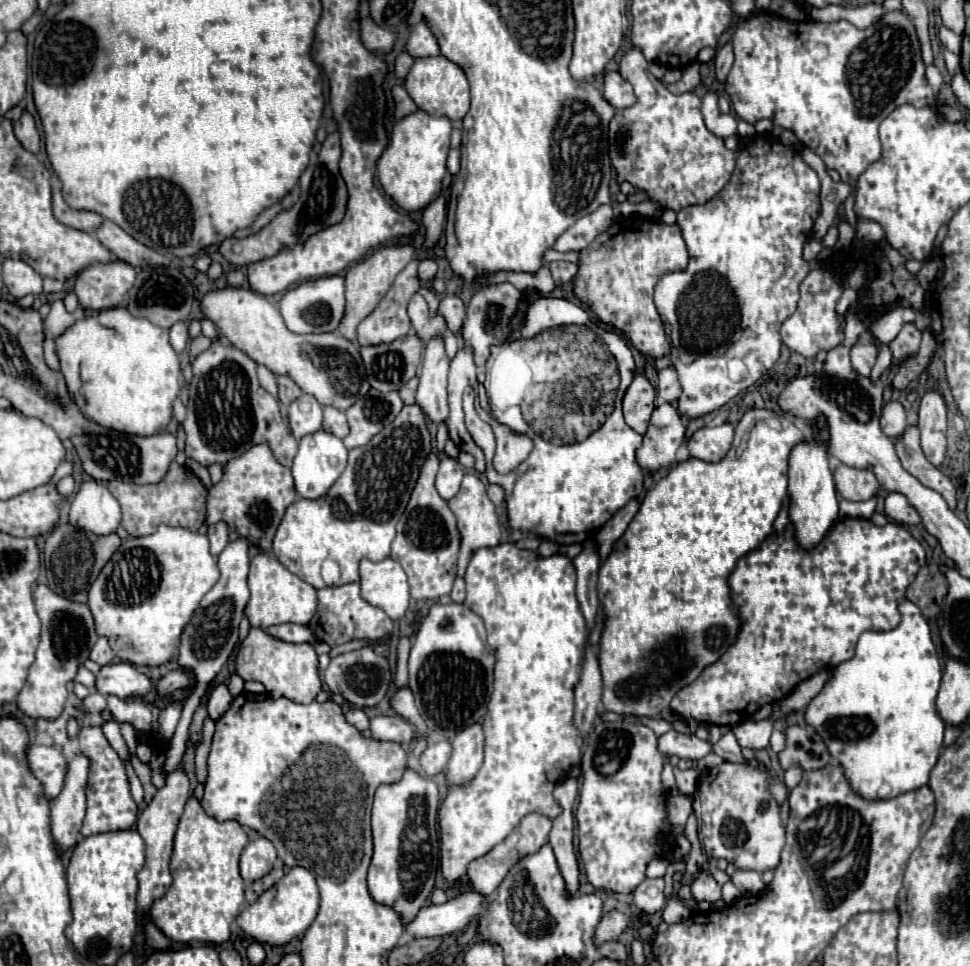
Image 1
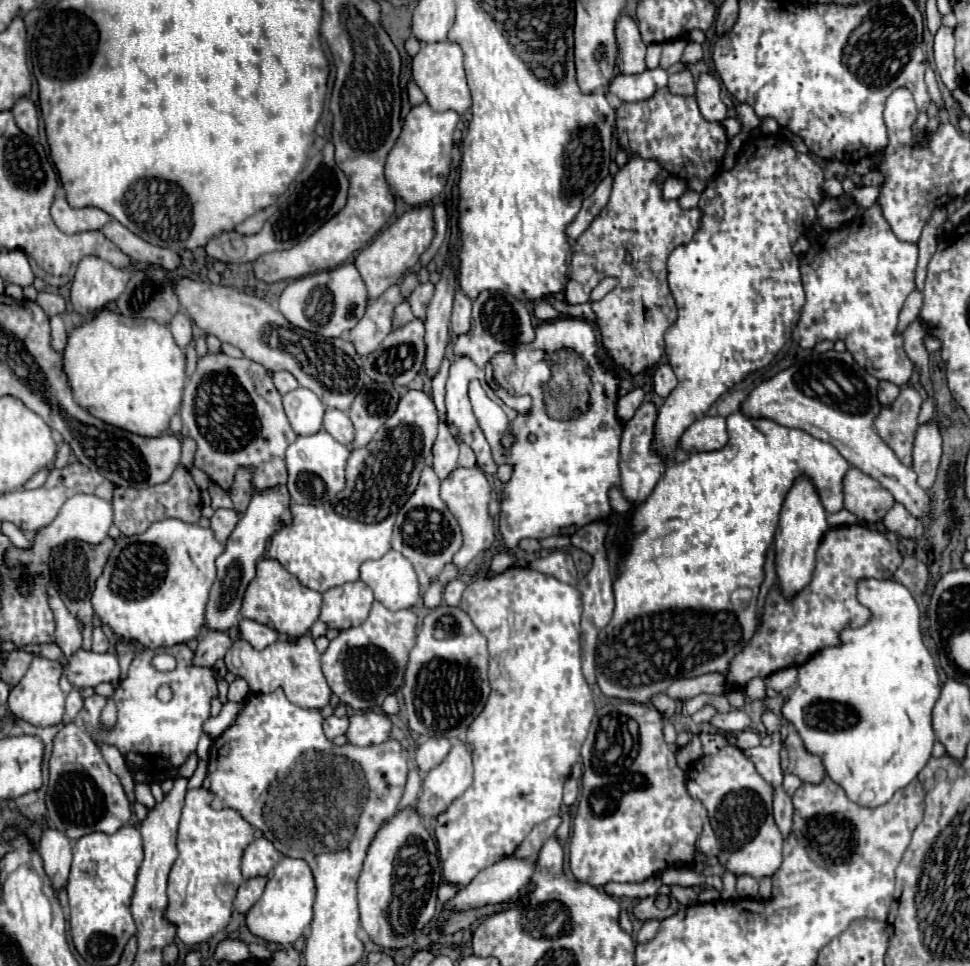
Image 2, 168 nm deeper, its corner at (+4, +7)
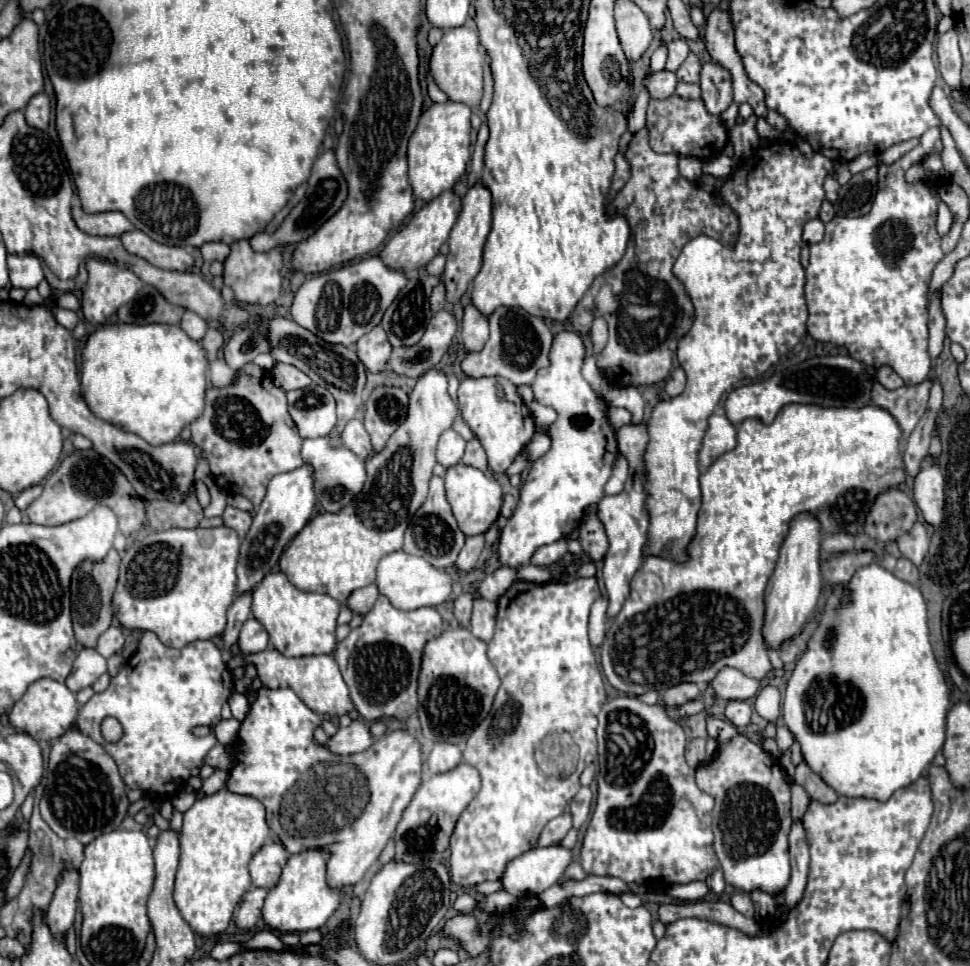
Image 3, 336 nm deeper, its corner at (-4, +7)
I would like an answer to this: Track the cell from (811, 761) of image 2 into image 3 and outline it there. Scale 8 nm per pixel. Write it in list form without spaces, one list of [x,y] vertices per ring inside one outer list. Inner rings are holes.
[[[804,761],[796,767],[794,779],[796,779],[796,783],[798,783],[800,787],[806,789],[806,793],[808,793],[808,797],[810,797],[812,801],[818,801],[818,803],[824,803],[824,805],[836,803],[838,795],[820,779],[820,775],[812,773],[810,767],[808,767]]]

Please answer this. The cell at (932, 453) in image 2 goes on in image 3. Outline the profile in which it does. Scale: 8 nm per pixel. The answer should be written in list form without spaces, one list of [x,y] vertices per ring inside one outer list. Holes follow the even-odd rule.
[[[930,457],[924,459],[924,467],[914,481],[914,503],[928,525],[940,527],[944,521],[944,477]]]

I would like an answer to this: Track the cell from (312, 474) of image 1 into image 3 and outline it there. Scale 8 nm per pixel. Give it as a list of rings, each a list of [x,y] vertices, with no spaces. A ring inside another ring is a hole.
[[[326,437],[304,439],[304,443],[302,443],[302,457],[304,457],[306,463],[314,465],[314,471],[316,471],[316,483],[314,483],[316,497],[318,497],[322,509],[326,509],[330,513],[338,513],[342,507],[346,507],[362,491],[362,487],[366,483],[364,461],[358,459],[344,445],[330,447]]]

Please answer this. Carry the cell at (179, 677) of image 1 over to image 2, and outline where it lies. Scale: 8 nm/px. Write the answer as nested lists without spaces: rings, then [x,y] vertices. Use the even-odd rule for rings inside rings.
[[[210,631],[206,637],[200,639],[192,663],[196,667],[212,667],[220,657],[226,655],[230,645],[232,645],[232,639],[228,637],[228,633]]]

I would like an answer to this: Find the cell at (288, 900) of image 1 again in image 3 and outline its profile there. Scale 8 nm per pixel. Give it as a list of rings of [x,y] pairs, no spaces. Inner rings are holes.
[[[308,849],[298,855],[292,855],[282,871],[280,883],[268,891],[262,915],[264,921],[282,933],[292,931],[308,931],[308,929],[320,929],[332,913],[340,907],[342,893],[338,889],[332,889],[326,883],[326,863],[330,859],[330,853],[324,849]]]

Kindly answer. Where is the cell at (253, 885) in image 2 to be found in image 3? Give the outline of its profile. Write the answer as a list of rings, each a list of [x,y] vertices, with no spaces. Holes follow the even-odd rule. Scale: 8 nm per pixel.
[[[252,887],[244,895],[242,903],[234,911],[234,923],[236,923],[236,927],[240,927],[240,929],[252,929],[256,925],[256,921],[262,915],[262,903],[266,899],[266,893],[268,893],[266,889]]]

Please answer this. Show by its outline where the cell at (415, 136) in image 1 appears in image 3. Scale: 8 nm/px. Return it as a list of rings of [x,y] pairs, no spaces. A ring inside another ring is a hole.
[[[456,101],[434,103],[422,113],[420,123],[408,143],[408,179],[418,199],[436,199],[442,191],[452,189],[456,179],[466,171],[470,161],[470,115],[470,107]]]

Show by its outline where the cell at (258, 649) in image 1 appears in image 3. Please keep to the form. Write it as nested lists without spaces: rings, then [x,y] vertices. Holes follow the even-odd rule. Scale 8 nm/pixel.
[[[266,649],[262,653],[250,655],[250,657],[238,655],[238,657],[230,659],[228,667],[234,669],[234,667],[246,665],[246,663],[256,665],[262,685],[272,687],[272,689],[290,687],[318,715],[340,717],[340,715],[346,715],[354,709],[354,703],[352,703],[350,693],[348,693],[348,685],[344,683],[340,669],[338,669],[332,655],[308,655],[308,657],[300,657],[300,659],[288,659],[288,657],[280,655],[276,649]]]

